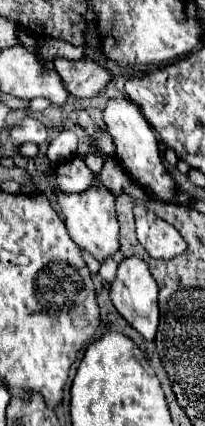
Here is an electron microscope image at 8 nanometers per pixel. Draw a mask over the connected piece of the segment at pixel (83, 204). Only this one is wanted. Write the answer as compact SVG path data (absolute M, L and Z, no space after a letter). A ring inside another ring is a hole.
M52 169L46 173L46 179L54 187L54 193L58 195L58 203L60 203L62 213L64 213L64 223L66 223L68 233L74 239L74 243L80 249L84 249L90 255L94 255L100 263L106 261L108 257L112 257L120 249L118 221L116 221L116 209L114 209L116 197L110 191L106 191L106 189L88 189L84 193L66 195L66 193L62 193L56 187L56 177L54 177L54 171Z

